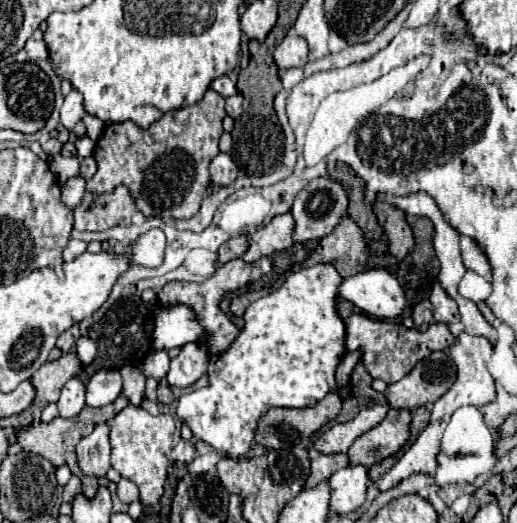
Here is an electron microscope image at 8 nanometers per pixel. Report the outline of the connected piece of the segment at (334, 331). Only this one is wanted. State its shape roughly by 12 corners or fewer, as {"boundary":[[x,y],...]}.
{"boundary":[[292,273],[254,301],[210,385],[194,437],[244,457],[272,407],[336,389],[342,277]]}

